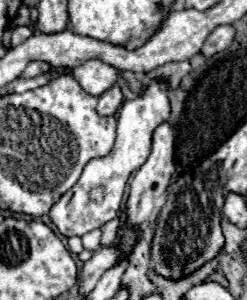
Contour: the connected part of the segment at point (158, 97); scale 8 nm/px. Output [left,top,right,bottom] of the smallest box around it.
[48,81,170,237]

